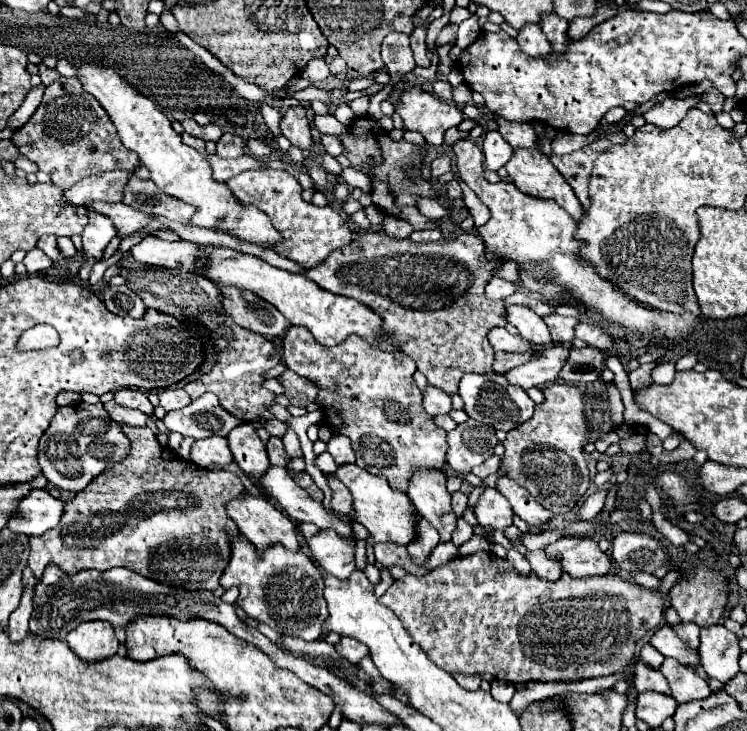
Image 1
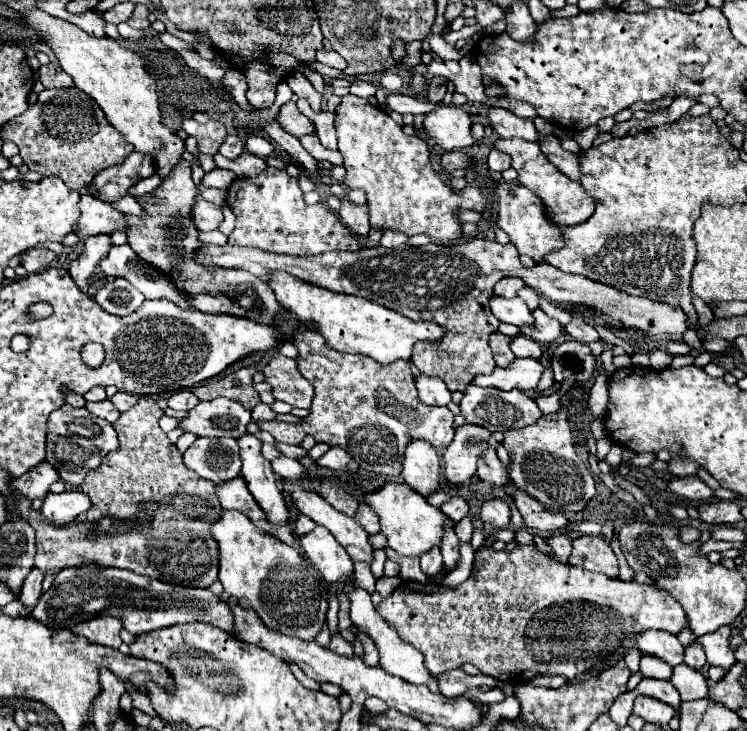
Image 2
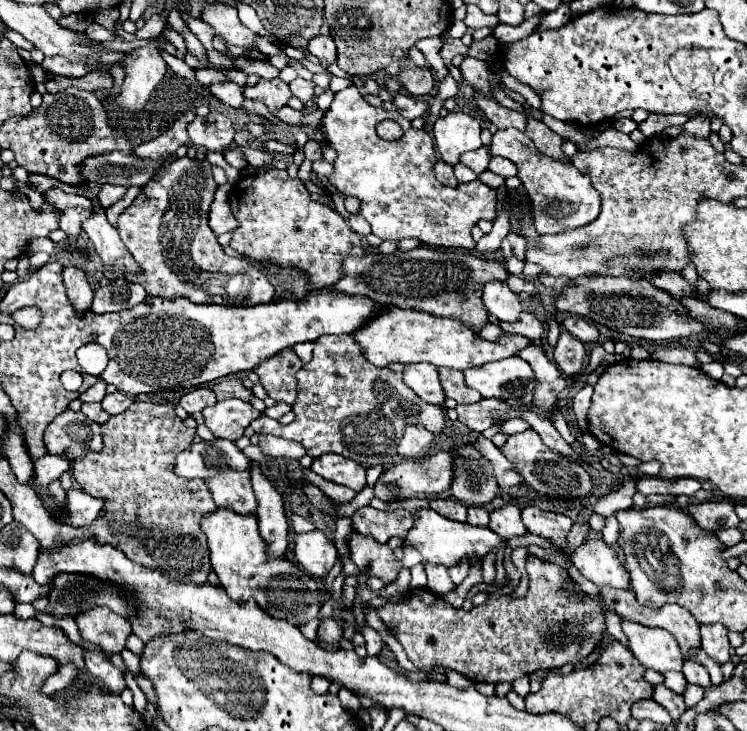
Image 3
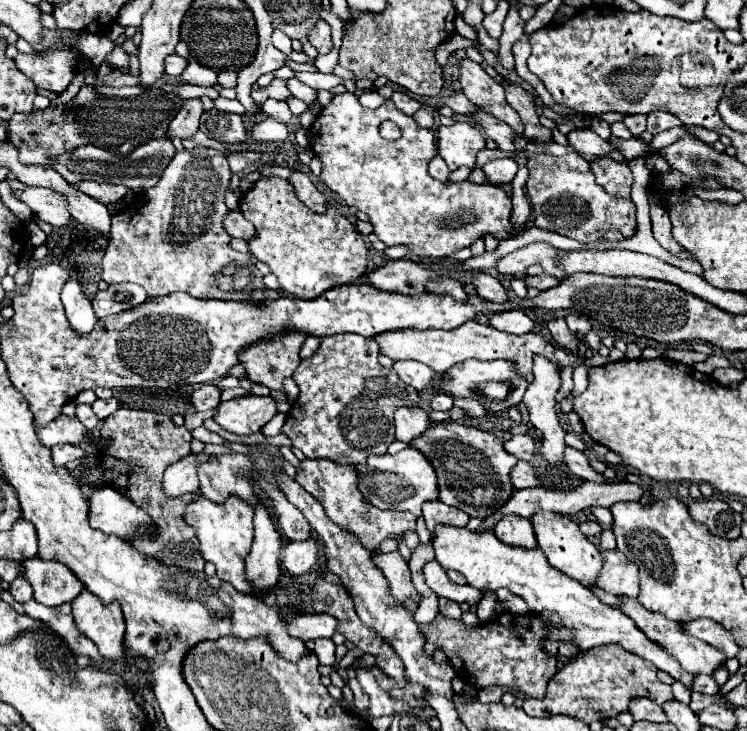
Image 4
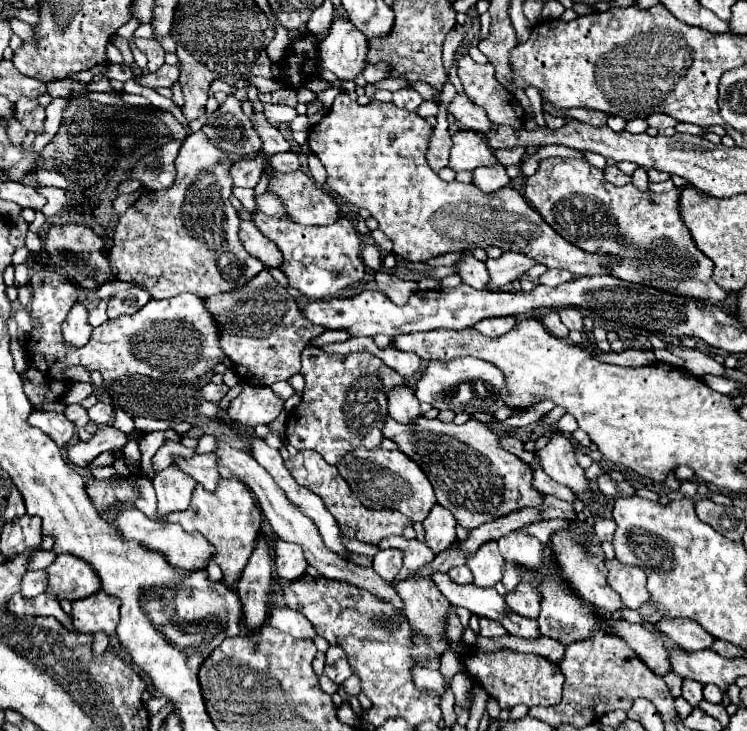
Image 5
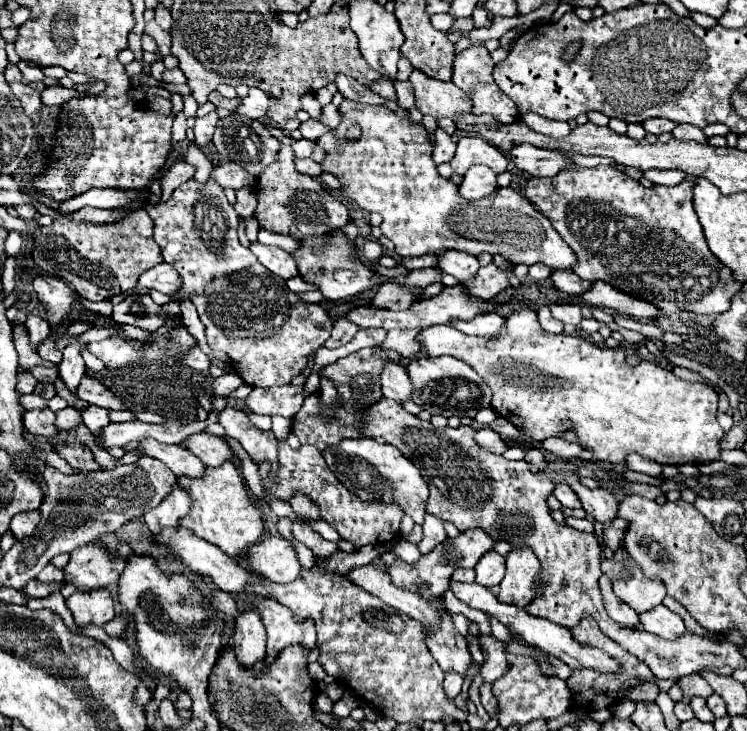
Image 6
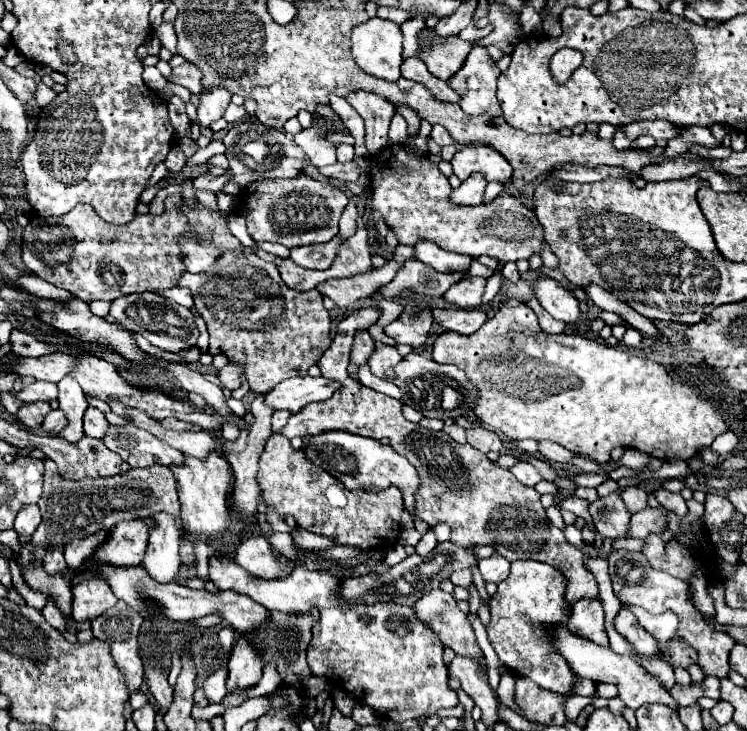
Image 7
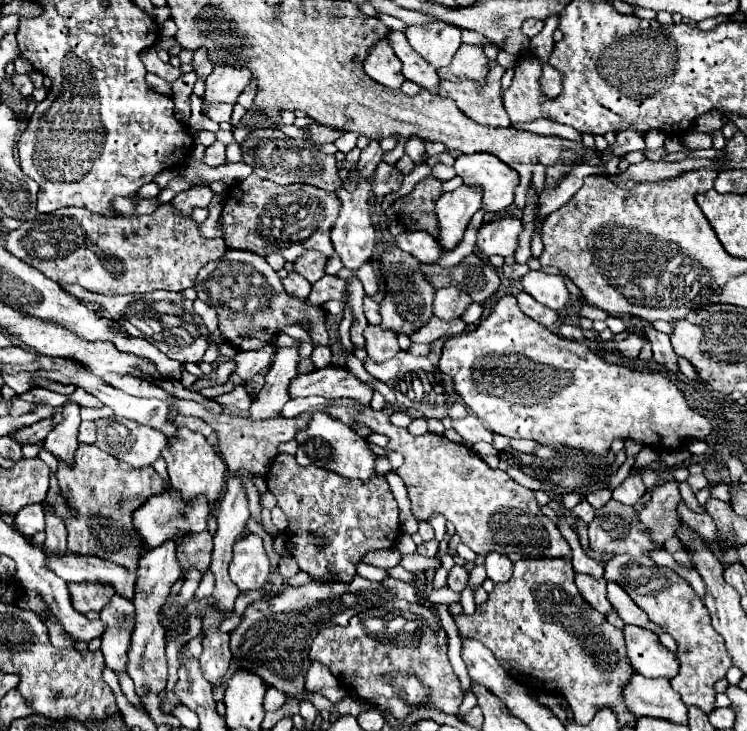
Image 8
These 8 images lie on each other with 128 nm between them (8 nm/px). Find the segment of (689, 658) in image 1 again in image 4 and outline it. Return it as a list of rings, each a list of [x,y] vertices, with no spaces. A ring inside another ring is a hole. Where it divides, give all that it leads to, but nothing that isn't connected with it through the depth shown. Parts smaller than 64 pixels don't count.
[[[436,526],[436,538],[432,538],[432,546],[436,550],[436,562],[444,570],[458,570],[460,574],[464,574],[470,586],[492,592],[498,588],[508,588],[512,594],[522,596],[530,612],[542,618],[552,628],[552,632],[548,634],[550,640],[570,642],[580,650],[590,650],[604,644],[618,644],[624,650],[650,660],[658,666],[658,670],[668,672],[674,680],[692,690],[692,674],[682,670],[682,666],[670,654],[664,654],[664,650],[660,650],[660,646],[648,642],[648,638],[644,638],[644,632],[640,632],[636,624],[626,614],[622,614],[622,610],[602,604],[590,590],[584,590],[584,586],[572,582],[566,574],[560,574],[560,570],[552,568],[540,548],[520,550],[504,546],[504,542],[500,542],[492,532],[476,534],[466,528],[452,526]]]

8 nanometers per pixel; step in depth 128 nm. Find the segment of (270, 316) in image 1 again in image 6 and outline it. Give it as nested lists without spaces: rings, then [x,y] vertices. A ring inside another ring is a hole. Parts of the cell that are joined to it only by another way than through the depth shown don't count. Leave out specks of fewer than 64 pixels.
[[[212,110],[212,112],[208,112],[206,116],[202,116],[202,118],[196,118],[196,126],[194,126],[194,134],[196,134],[196,146],[200,146],[200,148],[206,148],[210,142],[212,142],[212,134],[214,134],[214,130],[216,130],[216,124],[218,124],[218,114],[216,114],[216,110]],[[188,180],[178,186],[166,202],[158,206],[144,204],[144,210],[148,210],[154,220],[154,238],[162,248],[164,262],[176,266],[184,280],[182,292],[174,294],[174,298],[190,298],[190,294],[200,294],[206,282],[212,282],[214,276],[230,274],[258,262],[256,256],[240,244],[236,234],[238,214],[226,200],[222,186],[212,180],[206,184]]]

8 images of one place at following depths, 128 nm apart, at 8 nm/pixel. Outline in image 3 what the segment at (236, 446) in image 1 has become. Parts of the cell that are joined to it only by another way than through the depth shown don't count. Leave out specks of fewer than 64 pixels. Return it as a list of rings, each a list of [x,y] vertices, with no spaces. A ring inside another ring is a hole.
[[[252,466],[252,486],[256,490],[258,500],[258,530],[268,546],[268,554],[272,558],[282,558],[288,548],[288,520],[284,514],[282,496],[276,488],[266,480],[260,466]]]

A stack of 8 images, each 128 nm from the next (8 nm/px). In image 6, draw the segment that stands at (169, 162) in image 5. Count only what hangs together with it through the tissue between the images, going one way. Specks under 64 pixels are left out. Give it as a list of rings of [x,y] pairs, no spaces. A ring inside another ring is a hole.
[[[176,162],[168,170],[164,170],[164,176],[160,178],[160,182],[162,182],[162,200],[168,200],[170,194],[182,182],[188,182],[194,176],[194,172],[196,172],[196,168],[188,162]]]

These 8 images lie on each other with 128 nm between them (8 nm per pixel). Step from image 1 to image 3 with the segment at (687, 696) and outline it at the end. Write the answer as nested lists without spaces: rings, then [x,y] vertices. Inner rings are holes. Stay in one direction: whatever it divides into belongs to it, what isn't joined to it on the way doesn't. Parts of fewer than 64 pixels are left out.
[[[688,684],[684,690],[684,700],[688,706],[696,706],[702,700],[702,696],[704,696],[704,690],[700,690],[700,686]]]

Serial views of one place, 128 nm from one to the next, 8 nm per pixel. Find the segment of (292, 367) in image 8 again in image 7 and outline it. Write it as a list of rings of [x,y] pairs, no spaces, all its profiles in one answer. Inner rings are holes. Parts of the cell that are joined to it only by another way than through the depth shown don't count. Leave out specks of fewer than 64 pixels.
[[[258,394],[252,404],[250,404],[250,412],[254,414],[254,422],[246,422],[244,428],[240,430],[240,436],[230,442],[226,446],[228,454],[226,454],[226,460],[234,472],[234,492],[232,492],[232,510],[246,518],[246,516],[254,516],[256,514],[256,506],[258,506],[258,496],[260,496],[260,488],[258,488],[258,482],[256,482],[256,472],[258,472],[258,458],[260,458],[260,450],[264,450],[264,444],[268,440],[268,436],[272,434],[272,414],[274,414],[274,408],[268,406],[264,402],[264,394]]]

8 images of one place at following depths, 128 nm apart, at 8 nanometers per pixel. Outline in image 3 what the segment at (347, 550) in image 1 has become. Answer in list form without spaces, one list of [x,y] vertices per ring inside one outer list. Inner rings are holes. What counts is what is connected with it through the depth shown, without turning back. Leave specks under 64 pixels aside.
[[[318,530],[294,536],[294,562],[310,576],[324,578],[338,560],[336,546]]]

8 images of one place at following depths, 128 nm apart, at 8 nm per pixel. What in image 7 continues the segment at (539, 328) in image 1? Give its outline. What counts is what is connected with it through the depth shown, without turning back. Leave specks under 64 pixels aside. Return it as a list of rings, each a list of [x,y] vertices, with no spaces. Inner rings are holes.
[[[416,242],[414,258],[438,272],[466,272],[472,262],[472,258],[468,258],[464,254],[446,252],[440,246],[436,246],[434,242]]]

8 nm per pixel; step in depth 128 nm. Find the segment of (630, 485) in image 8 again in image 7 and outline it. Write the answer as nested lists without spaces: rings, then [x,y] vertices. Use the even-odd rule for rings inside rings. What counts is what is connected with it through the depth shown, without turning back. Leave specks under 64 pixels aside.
[[[628,486],[620,492],[620,498],[624,500],[628,512],[640,512],[644,506],[646,506],[646,492],[640,488],[640,486]]]

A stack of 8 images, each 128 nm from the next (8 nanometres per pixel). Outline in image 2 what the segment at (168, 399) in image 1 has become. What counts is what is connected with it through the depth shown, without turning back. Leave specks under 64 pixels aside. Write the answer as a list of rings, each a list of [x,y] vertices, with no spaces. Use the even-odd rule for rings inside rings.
[[[182,390],[178,394],[174,394],[170,400],[168,400],[168,406],[172,410],[192,410],[200,400],[190,392],[190,390]]]

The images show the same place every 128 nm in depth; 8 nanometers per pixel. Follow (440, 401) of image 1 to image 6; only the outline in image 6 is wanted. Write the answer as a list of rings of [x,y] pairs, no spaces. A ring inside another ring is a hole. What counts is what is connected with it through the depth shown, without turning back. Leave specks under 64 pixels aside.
[[[410,328],[410,330],[390,330],[388,338],[384,340],[384,348],[394,348],[400,352],[402,358],[414,358],[420,352],[420,342],[418,334],[420,328]]]

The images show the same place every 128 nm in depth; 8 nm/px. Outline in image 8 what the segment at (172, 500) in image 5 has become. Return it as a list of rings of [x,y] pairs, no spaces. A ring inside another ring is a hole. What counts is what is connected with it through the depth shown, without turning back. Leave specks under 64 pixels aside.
[[[168,540],[162,546],[150,550],[138,566],[138,576],[136,576],[136,614],[134,614],[134,630],[132,630],[132,640],[128,648],[128,664],[126,672],[132,678],[136,686],[136,694],[160,694],[166,688],[166,628],[160,622],[160,610],[170,594],[172,584],[180,578],[180,564],[176,562],[174,554],[174,542]]]

